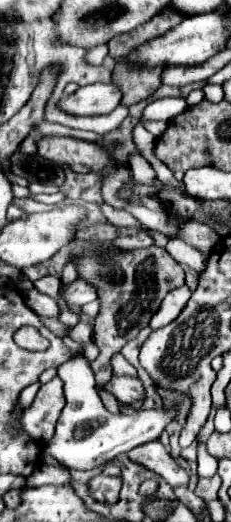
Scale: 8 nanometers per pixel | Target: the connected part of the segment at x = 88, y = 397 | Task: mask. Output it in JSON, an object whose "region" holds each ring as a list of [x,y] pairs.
{"region":[[[82,354],[62,364],[58,368],[58,376],[60,380],[64,380],[66,406],[56,422],[54,436],[44,444],[44,454],[50,454],[60,466],[68,470],[100,468],[112,462],[118,454],[142,446],[144,442],[158,440],[160,432],[174,418],[174,410],[166,406],[160,410],[140,408],[132,414],[110,414],[94,390],[94,372],[90,368],[90,362]]]}

